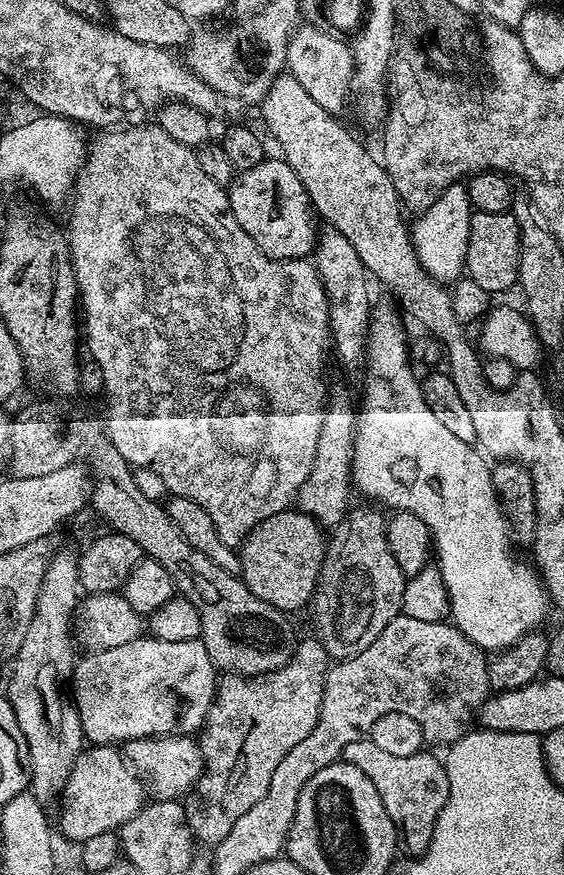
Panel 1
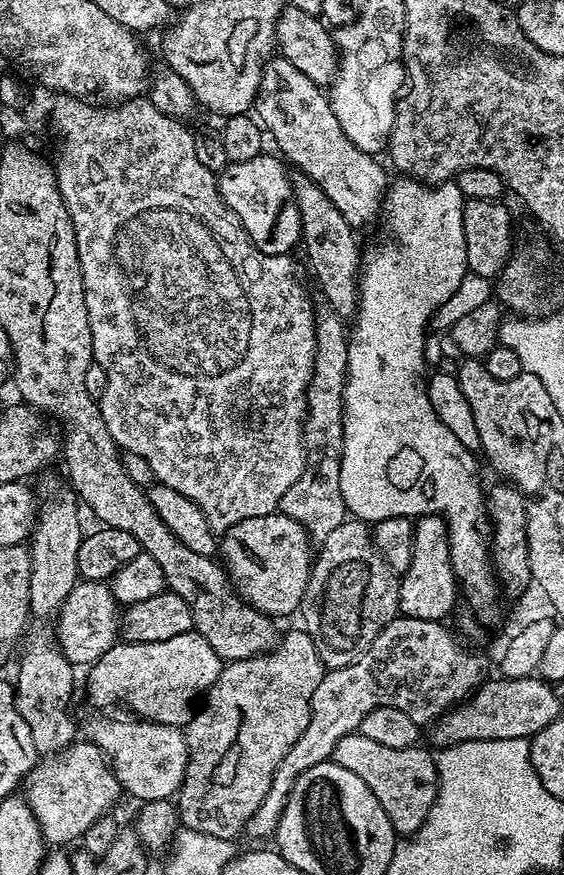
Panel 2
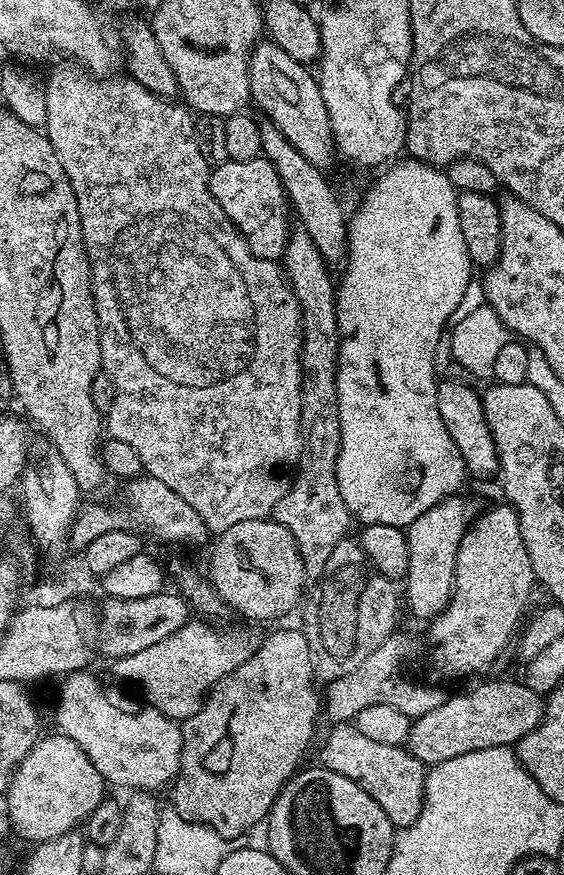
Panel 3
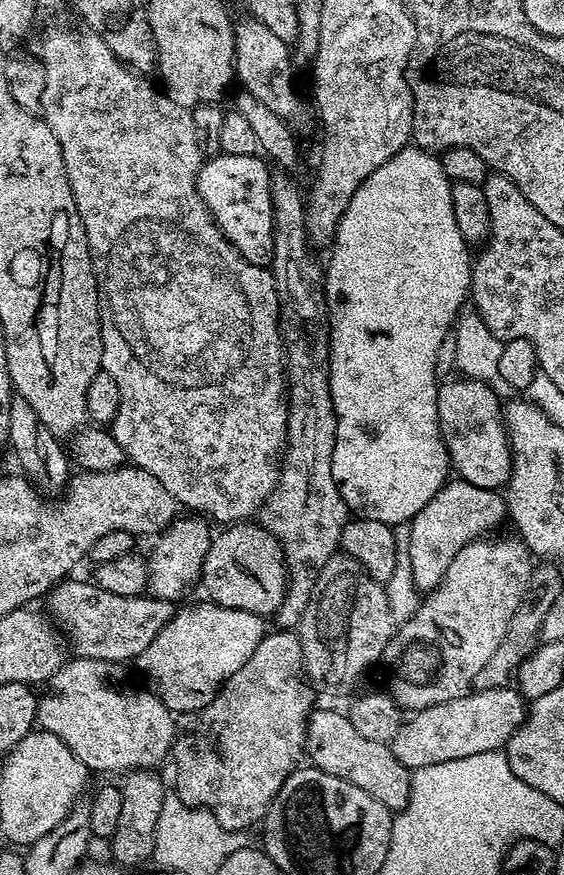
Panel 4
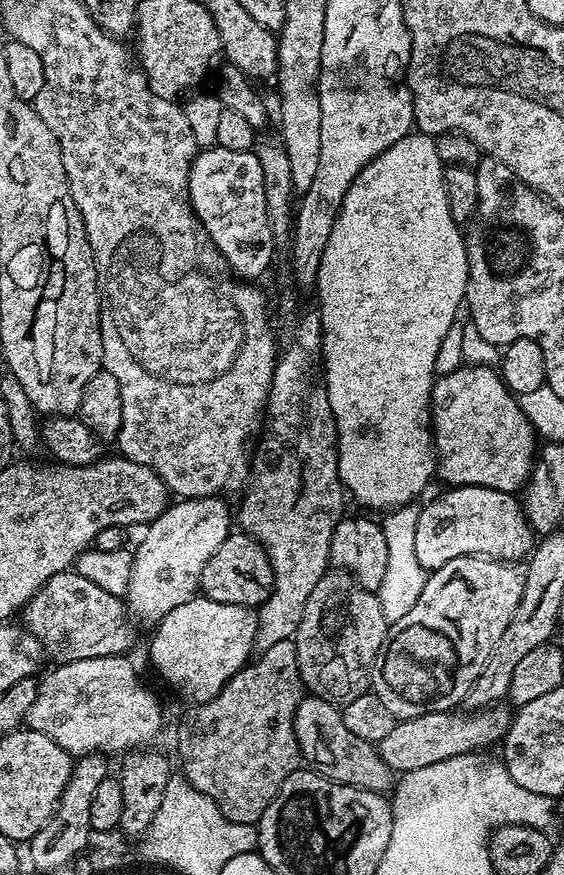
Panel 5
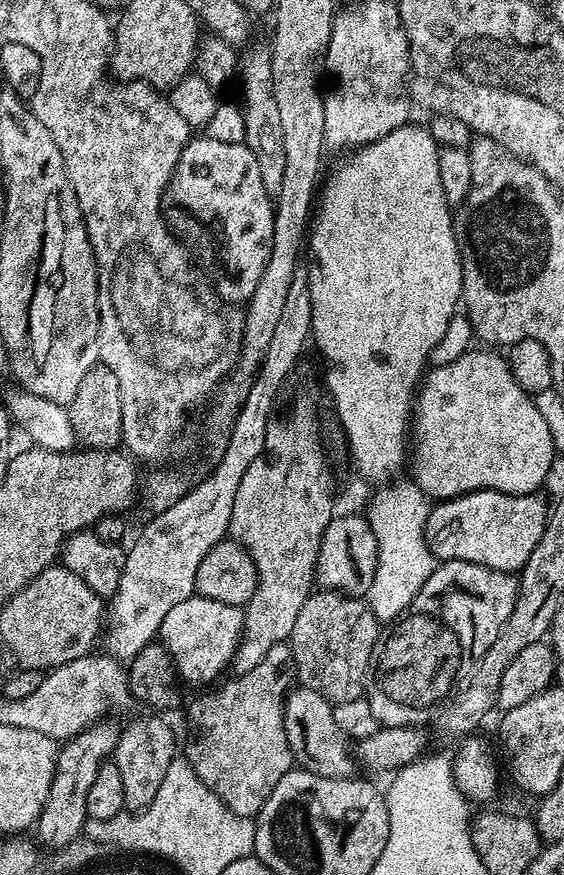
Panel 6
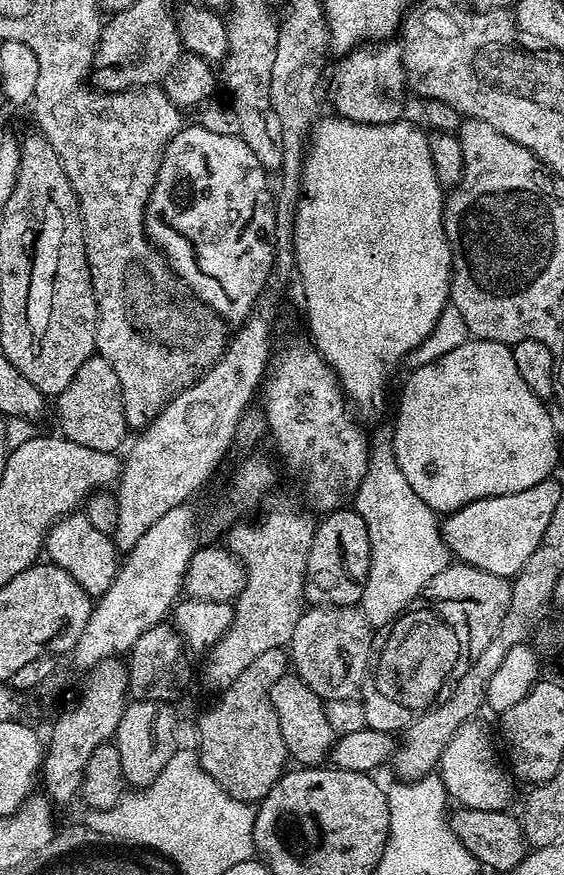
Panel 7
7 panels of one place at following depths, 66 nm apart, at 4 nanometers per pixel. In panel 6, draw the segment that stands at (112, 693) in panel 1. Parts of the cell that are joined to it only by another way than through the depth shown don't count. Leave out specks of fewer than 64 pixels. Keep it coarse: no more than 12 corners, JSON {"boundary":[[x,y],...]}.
{"boundary":[[193,594],[158,636],[185,685],[229,671],[241,605]]}

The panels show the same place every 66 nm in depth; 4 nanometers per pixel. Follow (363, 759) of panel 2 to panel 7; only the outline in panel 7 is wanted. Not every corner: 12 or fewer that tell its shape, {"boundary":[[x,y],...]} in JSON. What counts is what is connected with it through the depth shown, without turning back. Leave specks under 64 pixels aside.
{"boundary":[[295,674],[270,698],[300,766],[323,765],[334,733],[325,701]]}

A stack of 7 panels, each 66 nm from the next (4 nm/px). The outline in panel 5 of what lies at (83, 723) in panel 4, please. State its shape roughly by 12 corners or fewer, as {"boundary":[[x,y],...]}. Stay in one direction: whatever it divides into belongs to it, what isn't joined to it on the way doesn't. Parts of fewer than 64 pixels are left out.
{"boundary":[[127,655],[57,663],[24,724],[73,758],[164,724]]}

